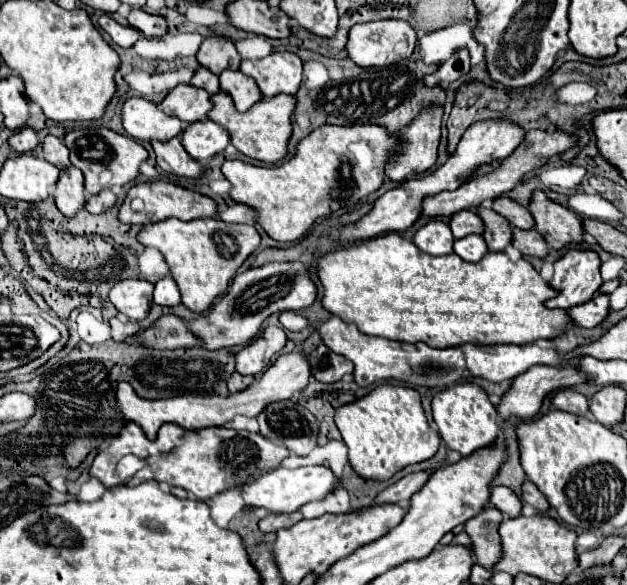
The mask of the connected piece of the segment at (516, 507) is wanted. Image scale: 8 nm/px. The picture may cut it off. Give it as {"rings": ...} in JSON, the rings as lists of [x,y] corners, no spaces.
{"rings":[[[493,487],[491,489],[491,503],[501,509],[507,517],[519,517],[521,515],[521,499],[509,489],[509,487]]]}

